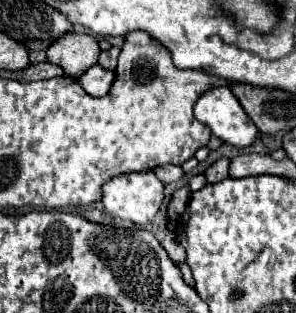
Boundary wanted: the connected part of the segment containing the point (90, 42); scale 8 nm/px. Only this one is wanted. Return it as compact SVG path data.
M64 33L46 51L48 61L60 65L72 79L78 79L86 69L96 65L98 55L98 41L86 33Z

